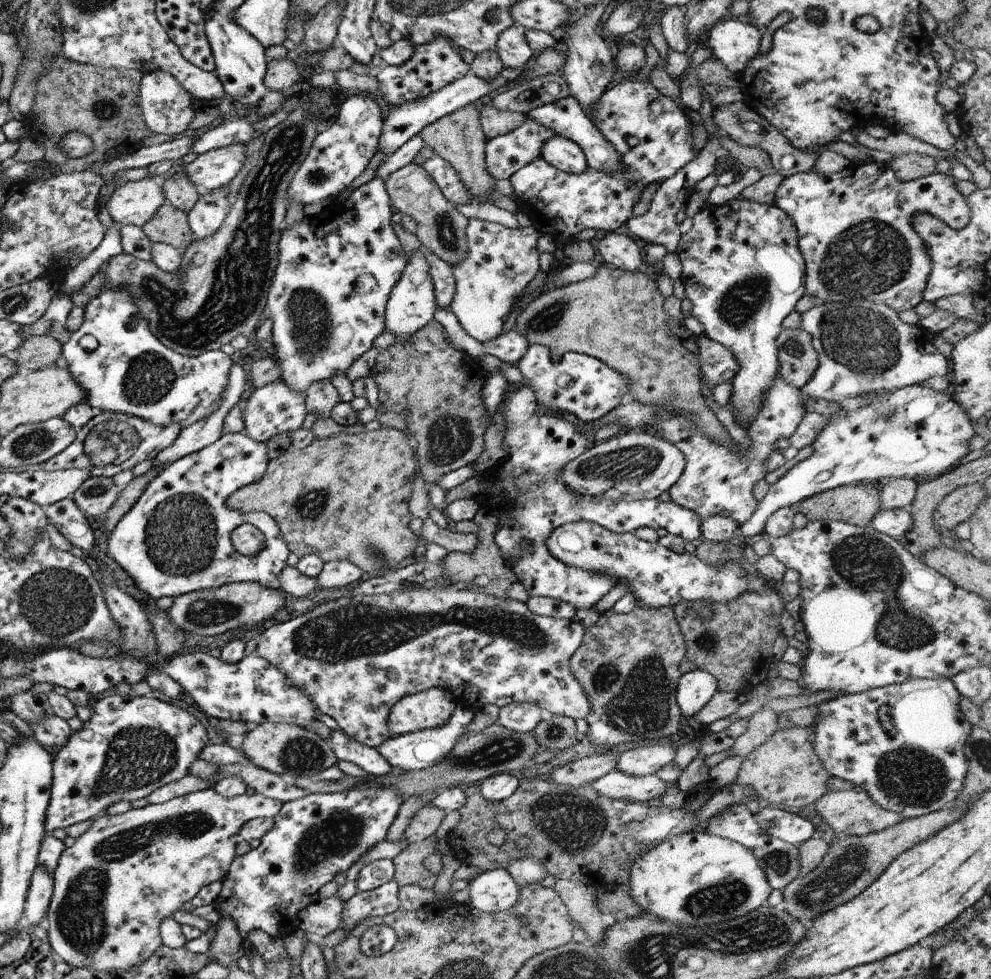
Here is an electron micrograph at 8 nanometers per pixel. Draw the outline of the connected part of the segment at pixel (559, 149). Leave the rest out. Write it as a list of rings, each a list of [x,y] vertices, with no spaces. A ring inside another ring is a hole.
[[[555,134],[541,144],[539,158],[553,168],[569,174],[581,174],[585,168],[588,168],[579,146],[572,140]]]

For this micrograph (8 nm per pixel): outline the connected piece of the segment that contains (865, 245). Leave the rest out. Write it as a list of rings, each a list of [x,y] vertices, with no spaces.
[[[876,161],[856,163],[854,165],[849,164],[847,167],[843,168],[843,170],[833,172],[833,174],[817,174],[817,172],[807,171],[795,173],[783,178],[783,182],[781,182],[781,184],[777,186],[777,190],[775,190],[773,205],[777,206],[779,210],[786,212],[787,216],[789,216],[789,220],[792,220],[793,226],[795,226],[797,248],[799,248],[799,254],[803,257],[805,265],[804,294],[815,296],[815,298],[821,299],[823,303],[847,300],[856,301],[861,299],[878,301],[892,308],[896,313],[915,308],[915,306],[919,304],[919,301],[922,300],[922,294],[928,279],[931,264],[930,256],[927,248],[925,248],[925,244],[923,244],[923,240],[917,236],[917,233],[913,230],[913,226],[911,226],[911,216],[913,216],[913,214],[928,214],[929,216],[935,216],[941,223],[953,230],[958,231],[962,229],[969,222],[970,210],[969,206],[967,206],[966,197],[955,190],[956,182],[956,179],[948,173],[943,174],[935,171],[929,174],[929,176],[921,176],[909,181],[897,180],[895,174],[893,174],[893,170],[889,168],[887,163],[877,163]]]

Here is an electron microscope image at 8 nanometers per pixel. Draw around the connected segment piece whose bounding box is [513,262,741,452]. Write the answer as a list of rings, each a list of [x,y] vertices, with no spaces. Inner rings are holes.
[[[604,262],[596,265],[595,276],[585,280],[543,292],[520,310],[516,316],[513,330],[525,336],[528,344],[545,346],[553,354],[563,352],[583,353],[601,360],[609,368],[617,370],[625,376],[629,394],[640,404],[662,404],[684,411],[685,416],[695,421],[699,434],[709,438],[711,442],[725,446],[727,450],[739,452],[741,446],[735,443],[723,425],[715,418],[711,409],[700,400],[700,383],[698,379],[699,359],[697,337],[693,336],[682,322],[671,320],[663,309],[662,294],[657,290],[651,278],[647,278],[642,269],[627,272],[608,266]]]

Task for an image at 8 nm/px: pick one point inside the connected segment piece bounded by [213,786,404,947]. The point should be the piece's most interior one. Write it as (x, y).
(314, 837)

